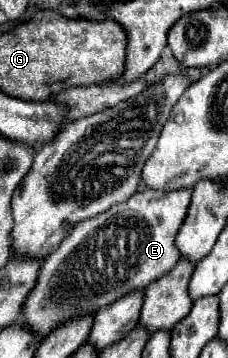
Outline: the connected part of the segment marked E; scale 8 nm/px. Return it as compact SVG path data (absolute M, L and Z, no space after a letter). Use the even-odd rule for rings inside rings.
M180 188L176 192L144 190L144 192L136 192L126 202L110 208L108 212L80 222L60 242L60 246L46 256L38 282L24 304L22 322L26 322L34 332L38 332L44 338L56 324L80 314L96 314L100 308L110 306L120 296L132 290L146 288L148 284L156 282L180 258L180 252L176 252L176 232L184 222L190 198L192 198L192 190L188 188Z

